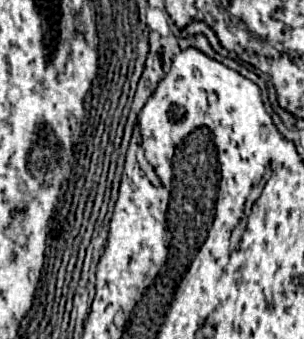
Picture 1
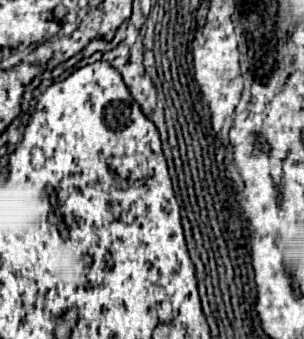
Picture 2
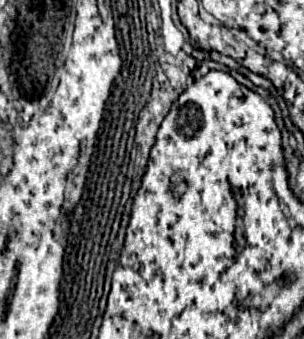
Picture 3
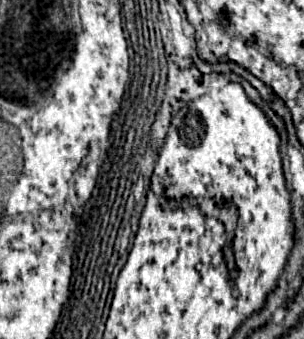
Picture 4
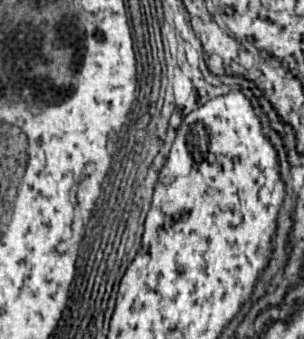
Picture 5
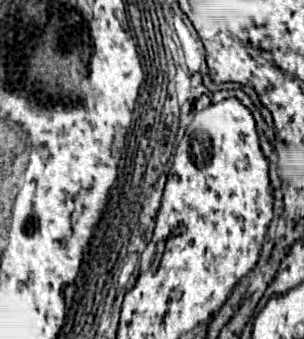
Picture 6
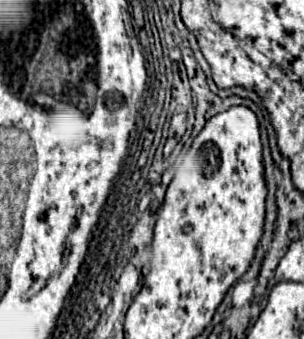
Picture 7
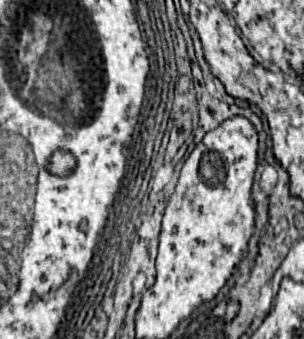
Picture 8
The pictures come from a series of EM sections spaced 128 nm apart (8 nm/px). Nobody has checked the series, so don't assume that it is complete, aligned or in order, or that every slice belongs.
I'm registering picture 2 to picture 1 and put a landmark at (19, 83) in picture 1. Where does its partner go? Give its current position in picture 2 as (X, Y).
(285, 84)

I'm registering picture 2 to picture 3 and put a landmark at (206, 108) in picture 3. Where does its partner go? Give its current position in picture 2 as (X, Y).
(94, 107)

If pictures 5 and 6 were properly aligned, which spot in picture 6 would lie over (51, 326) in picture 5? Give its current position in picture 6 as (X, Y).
(52, 332)

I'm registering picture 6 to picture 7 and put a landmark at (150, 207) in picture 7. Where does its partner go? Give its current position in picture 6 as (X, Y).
(156, 209)

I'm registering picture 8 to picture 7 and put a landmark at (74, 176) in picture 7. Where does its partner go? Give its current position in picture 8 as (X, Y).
(76, 176)

